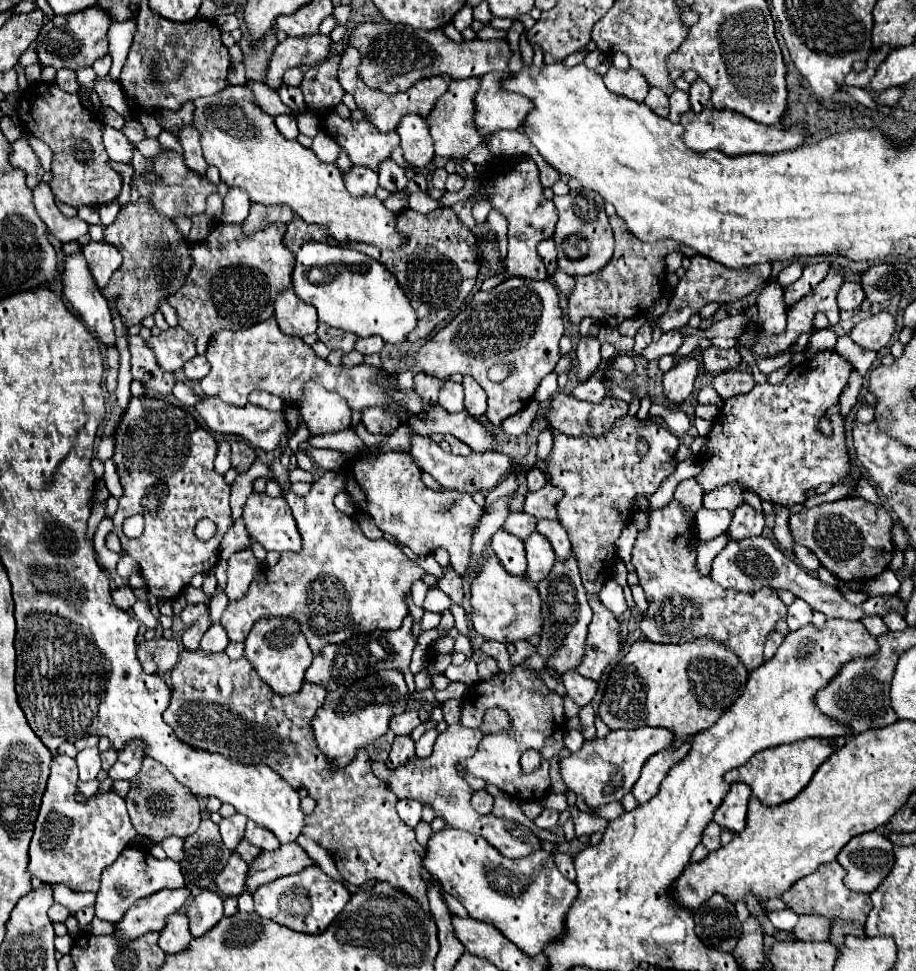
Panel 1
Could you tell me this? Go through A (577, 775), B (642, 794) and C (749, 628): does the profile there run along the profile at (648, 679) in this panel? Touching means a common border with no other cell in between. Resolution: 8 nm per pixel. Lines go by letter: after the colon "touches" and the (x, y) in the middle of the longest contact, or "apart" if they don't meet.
A: touches (649, 726)
B: touches (683, 743)
C: touches (709, 638)

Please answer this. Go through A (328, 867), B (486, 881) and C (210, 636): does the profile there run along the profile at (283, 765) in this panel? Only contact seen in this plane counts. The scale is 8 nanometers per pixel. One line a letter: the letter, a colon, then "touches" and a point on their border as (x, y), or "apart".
A: touches (329, 854)
B: touches (423, 857)
C: touches (211, 652)

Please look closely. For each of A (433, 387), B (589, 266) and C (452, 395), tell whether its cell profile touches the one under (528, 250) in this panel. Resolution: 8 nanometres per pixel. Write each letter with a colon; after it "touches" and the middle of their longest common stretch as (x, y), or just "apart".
A: apart
B: touches (556, 218)
C: apart

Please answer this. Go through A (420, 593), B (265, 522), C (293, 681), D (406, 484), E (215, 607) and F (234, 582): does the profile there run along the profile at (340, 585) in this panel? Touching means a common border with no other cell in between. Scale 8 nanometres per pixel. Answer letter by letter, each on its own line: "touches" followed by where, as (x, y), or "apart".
A: touches (412, 584)
B: touches (296, 527)
C: touches (284, 617)
D: touches (346, 479)
E: touches (223, 611)
F: touches (248, 587)

